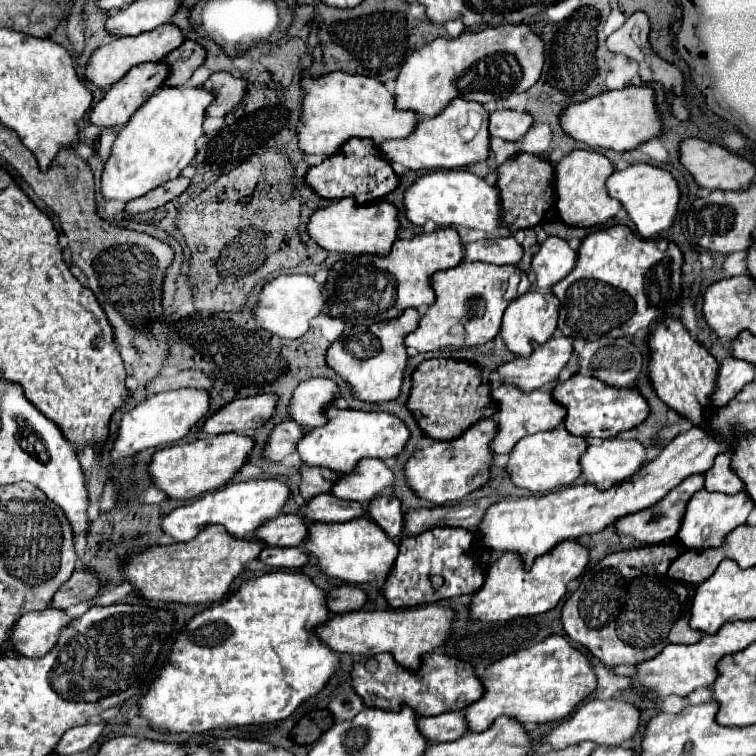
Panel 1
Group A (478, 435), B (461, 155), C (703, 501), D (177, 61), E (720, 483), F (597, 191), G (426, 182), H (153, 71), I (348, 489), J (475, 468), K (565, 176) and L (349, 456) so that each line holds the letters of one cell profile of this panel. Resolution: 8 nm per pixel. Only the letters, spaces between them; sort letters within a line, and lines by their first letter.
A J
B
C
D
E
F K
G
H
I
L

